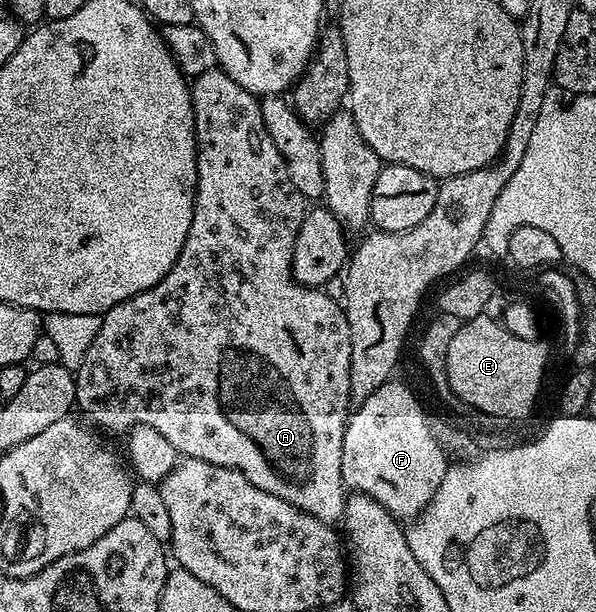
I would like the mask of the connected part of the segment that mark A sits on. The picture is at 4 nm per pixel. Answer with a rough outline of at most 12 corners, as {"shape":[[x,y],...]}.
{"shape":[[195,76],[178,261],[74,372],[97,428],[332,525],[347,313],[261,100]]}

